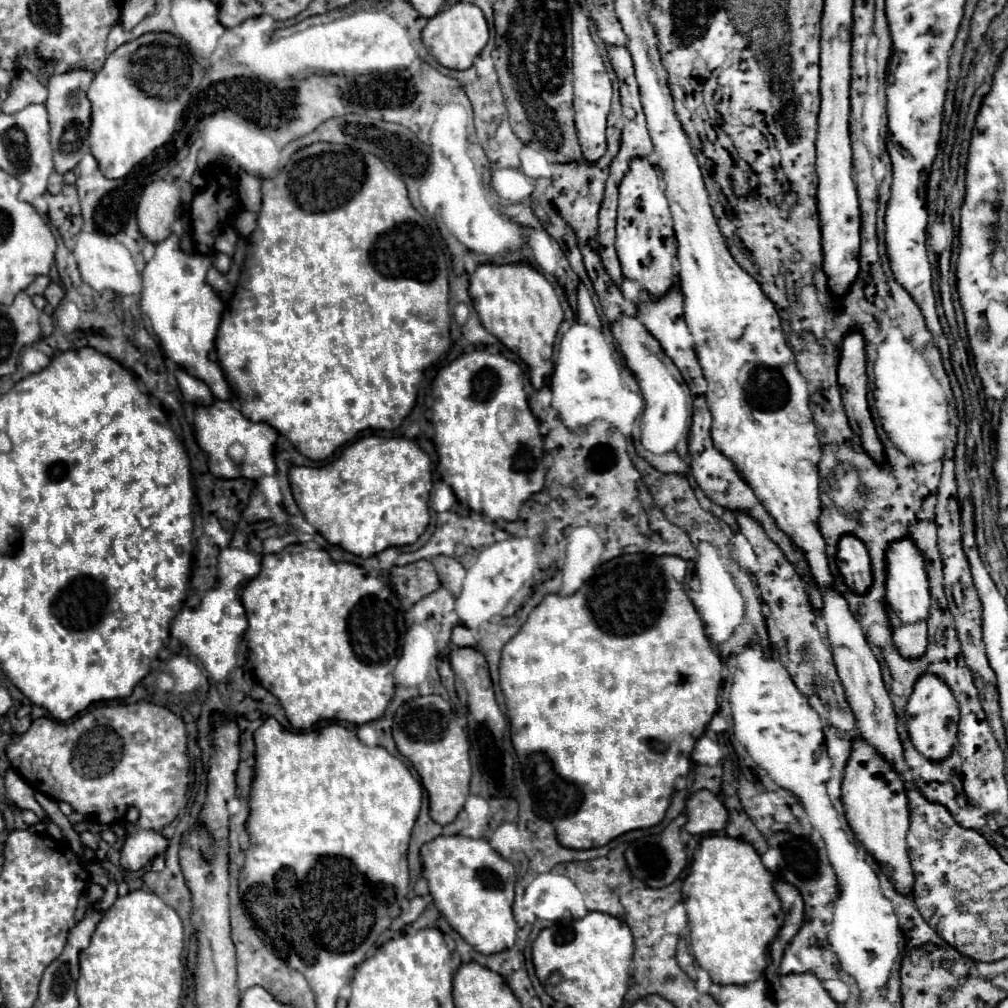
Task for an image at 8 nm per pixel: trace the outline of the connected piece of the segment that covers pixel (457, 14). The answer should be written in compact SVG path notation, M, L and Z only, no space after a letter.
M457 2L447 10L441 10L433 18L429 18L427 26L423 28L425 48L433 54L433 58L441 66L453 70L467 70L469 66L473 66L473 60L481 54L481 50L487 44L487 38L489 38L489 28L481 8L467 2Z

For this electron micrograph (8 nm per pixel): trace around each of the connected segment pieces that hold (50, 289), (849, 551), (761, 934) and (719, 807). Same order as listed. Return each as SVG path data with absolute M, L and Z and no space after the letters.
M49 284L47 286L47 290L43 292L43 296L45 296L45 300L51 304L51 306L57 306L59 302L61 302L61 298L65 296L65 292L63 292L63 288L59 286L59 284Z
M851 534L843 536L837 550L837 568L849 590L855 594L865 594L873 584L871 560L865 544Z
M705 836L693 854L691 870L683 882L683 904L689 918L691 952L697 964L709 972L715 984L745 984L763 976L765 952L783 922L781 902L773 890L773 874L763 866L759 854L745 840L729 836Z
M697 790L687 800L687 824L689 834L709 834L719 832L727 824L727 810L717 794L709 790Z

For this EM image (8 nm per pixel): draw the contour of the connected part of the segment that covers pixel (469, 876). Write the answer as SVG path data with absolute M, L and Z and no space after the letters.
M437 836L423 844L421 862L435 908L473 950L495 954L515 944L517 924L511 910L515 870L513 864L497 854L487 840Z

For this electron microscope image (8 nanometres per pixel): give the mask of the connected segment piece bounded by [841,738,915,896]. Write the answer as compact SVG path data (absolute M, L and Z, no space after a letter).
M857 738L857 742L853 742L853 754L845 768L841 800L849 826L855 832L857 840L879 862L883 874L893 882L895 890L909 896L915 884L915 874L911 870L905 842L905 834L909 828L909 808L903 780L863 738Z

